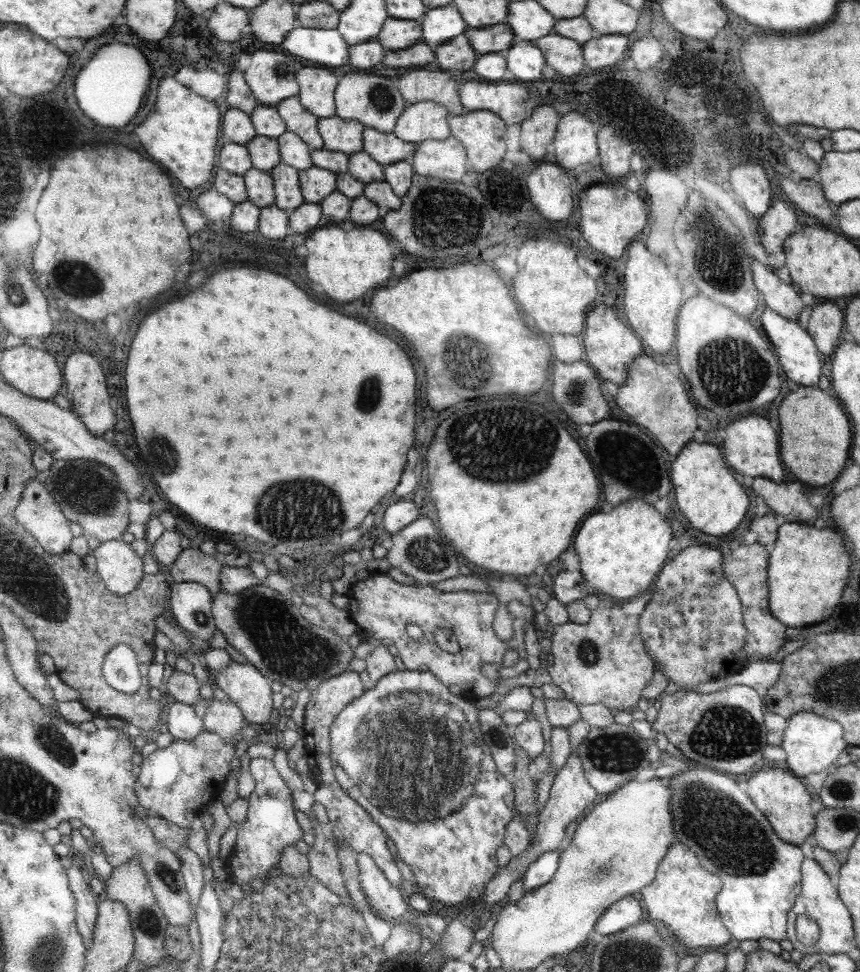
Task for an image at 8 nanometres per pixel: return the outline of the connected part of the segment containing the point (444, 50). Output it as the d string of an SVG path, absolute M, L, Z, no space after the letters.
M465 34L457 36L456 39L449 40L448 43L438 46L437 58L438 66L437 68L442 71L448 71L450 68L454 70L472 70L474 62L477 62L478 53L474 50L473 44L470 41L470 38Z

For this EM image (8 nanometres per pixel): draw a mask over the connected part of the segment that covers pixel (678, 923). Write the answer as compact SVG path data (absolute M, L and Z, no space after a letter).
M680 842L673 844L669 854L662 859L657 878L642 889L641 904L646 911L645 919L662 923L665 930L674 932L683 951L722 950L733 938L717 908L717 896L723 886L725 884L721 878L700 866L688 846Z

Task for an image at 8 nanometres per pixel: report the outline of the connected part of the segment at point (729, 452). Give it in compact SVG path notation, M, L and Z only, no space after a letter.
M750 416L744 420L738 420L726 428L726 442L724 442L724 452L726 460L734 464L734 470L752 478L768 478L768 480L778 480L778 484L784 480L784 464L780 460L780 444L778 444L778 434L770 426L770 422L762 416Z

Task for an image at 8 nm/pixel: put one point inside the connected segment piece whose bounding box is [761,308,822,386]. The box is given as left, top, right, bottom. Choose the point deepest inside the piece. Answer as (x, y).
(796, 350)

